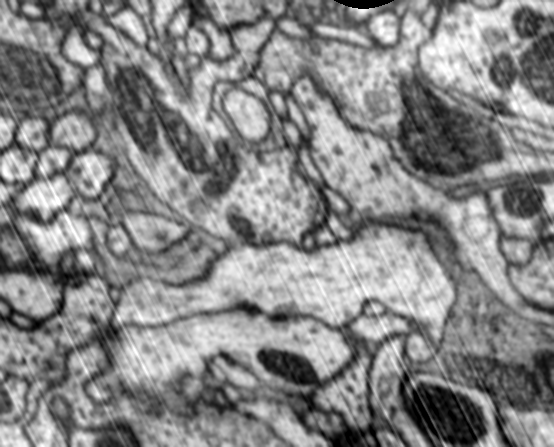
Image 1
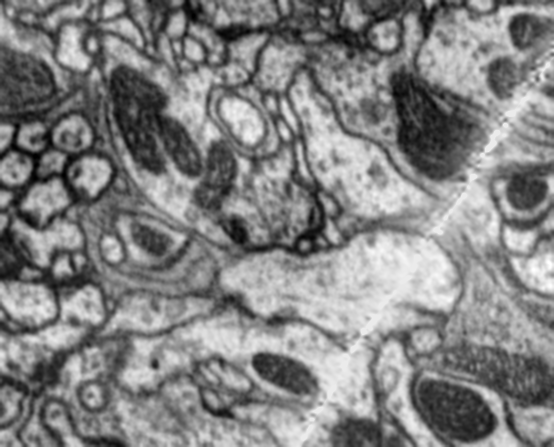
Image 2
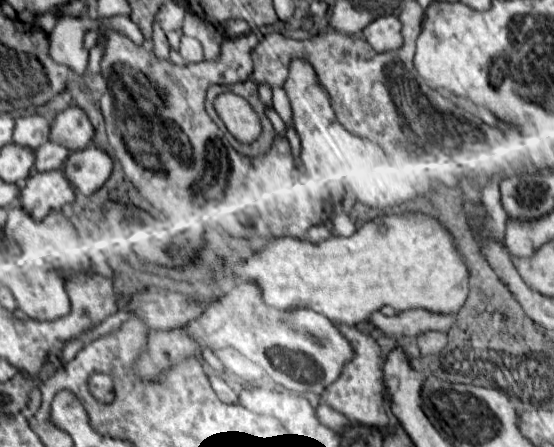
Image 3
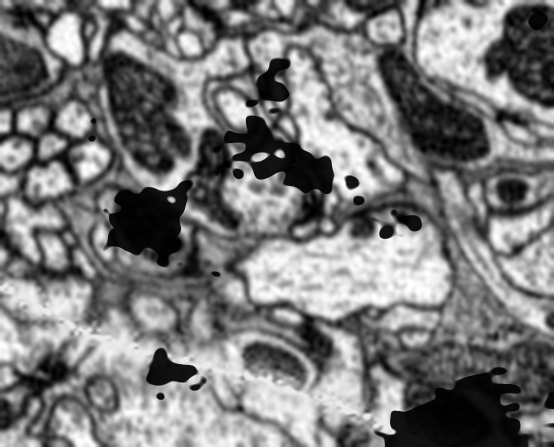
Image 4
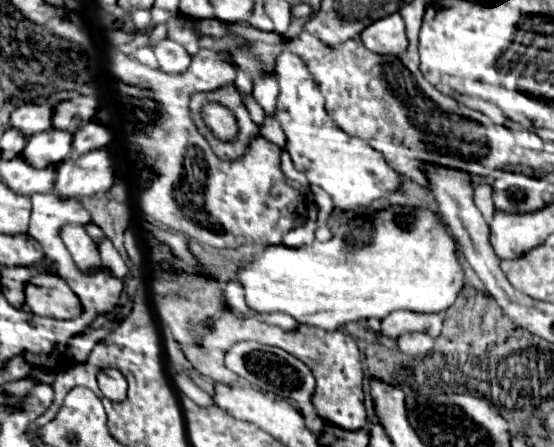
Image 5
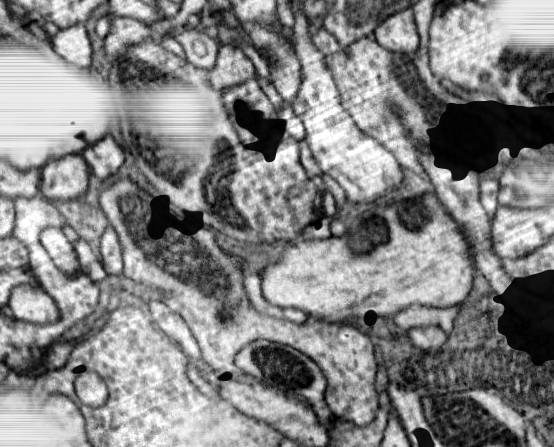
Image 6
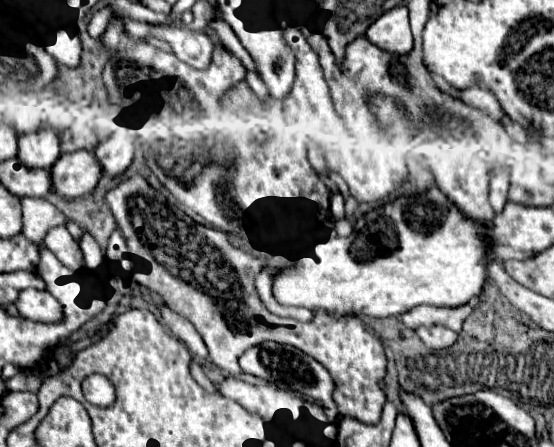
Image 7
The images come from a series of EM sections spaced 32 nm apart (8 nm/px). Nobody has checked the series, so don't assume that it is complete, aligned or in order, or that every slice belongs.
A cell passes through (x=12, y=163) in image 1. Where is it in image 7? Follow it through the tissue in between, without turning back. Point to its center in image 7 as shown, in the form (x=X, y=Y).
(x=39, y=150)

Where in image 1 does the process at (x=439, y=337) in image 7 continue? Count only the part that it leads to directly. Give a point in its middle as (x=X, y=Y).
(x=418, y=349)

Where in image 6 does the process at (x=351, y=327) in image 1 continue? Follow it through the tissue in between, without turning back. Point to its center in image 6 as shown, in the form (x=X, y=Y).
(x=414, y=317)

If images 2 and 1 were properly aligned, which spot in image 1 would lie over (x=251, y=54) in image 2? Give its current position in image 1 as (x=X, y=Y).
(x=255, y=48)

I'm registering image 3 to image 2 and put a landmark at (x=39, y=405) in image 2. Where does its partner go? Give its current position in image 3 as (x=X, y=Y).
(x=51, y=396)

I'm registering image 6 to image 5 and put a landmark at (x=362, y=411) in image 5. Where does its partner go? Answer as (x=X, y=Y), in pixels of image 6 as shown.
(x=375, y=407)

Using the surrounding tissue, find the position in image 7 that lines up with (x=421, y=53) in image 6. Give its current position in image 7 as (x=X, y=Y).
(x=413, y=52)

